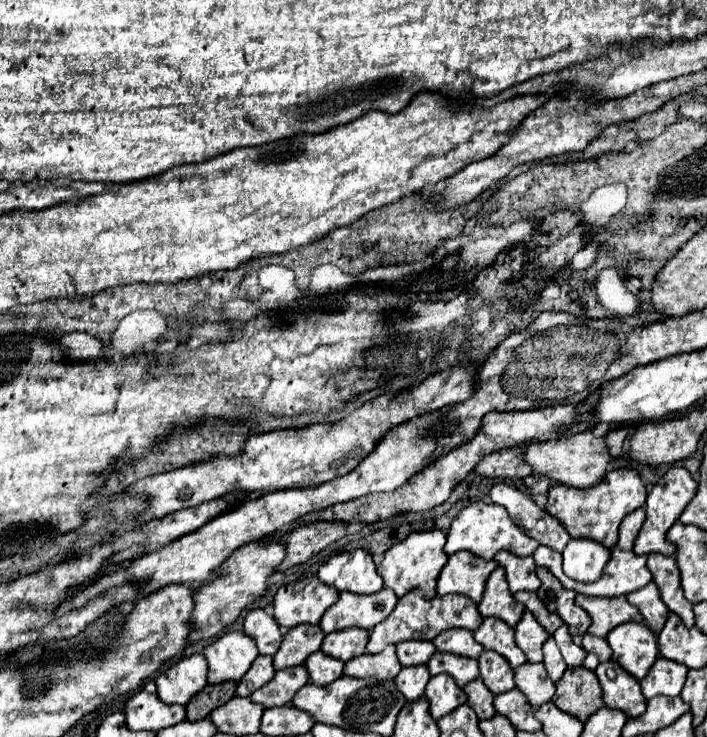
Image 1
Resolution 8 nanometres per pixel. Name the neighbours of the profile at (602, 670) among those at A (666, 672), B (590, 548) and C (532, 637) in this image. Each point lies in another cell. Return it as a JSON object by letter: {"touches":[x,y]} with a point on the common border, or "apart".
{"A":{"touches":[641,690]},"B":"apart","C":"apart"}

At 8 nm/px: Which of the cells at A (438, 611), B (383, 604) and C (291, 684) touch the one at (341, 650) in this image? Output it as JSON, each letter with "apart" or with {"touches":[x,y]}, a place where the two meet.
{"A":{"touches":[367,640]},"B":{"touches":[347,628]},"C":"apart"}

